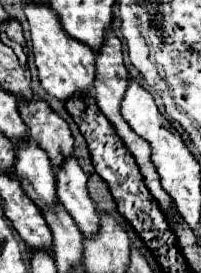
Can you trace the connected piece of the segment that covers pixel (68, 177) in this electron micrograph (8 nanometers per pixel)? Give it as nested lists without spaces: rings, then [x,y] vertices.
[[[74,156],[68,158],[68,166],[64,166],[64,170],[56,170],[56,182],[58,198],[74,218],[84,238],[94,238],[100,228],[100,216],[86,190],[86,174],[82,172]]]

